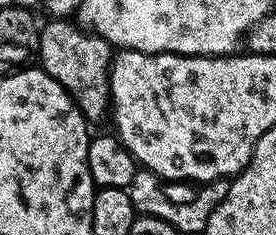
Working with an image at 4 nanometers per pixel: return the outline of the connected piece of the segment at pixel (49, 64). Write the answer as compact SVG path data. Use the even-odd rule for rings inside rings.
M53 18L50 24L40 25L39 67L55 82L67 90L75 101L78 110L84 114L86 121L94 122L101 115L110 111L109 102L109 65L113 63L115 49L103 37L95 35L69 18Z

